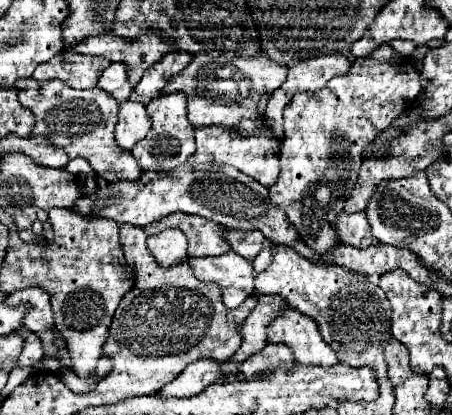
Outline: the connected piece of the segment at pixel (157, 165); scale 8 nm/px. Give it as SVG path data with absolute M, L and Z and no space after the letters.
M172 93L172 97L158 97L152 99L146 107L150 119L152 119L152 129L142 139L134 149L132 155L136 157L138 165L142 171L166 171L174 169L178 163L184 163L194 151L192 151L192 139L194 139L194 129L188 125L186 117L186 101L180 97L180 93Z

